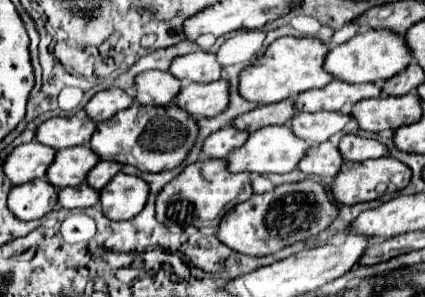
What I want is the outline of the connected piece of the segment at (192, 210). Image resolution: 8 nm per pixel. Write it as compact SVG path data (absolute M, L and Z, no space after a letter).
M222 159L196 161L196 163L188 165L178 177L174 177L156 195L156 219L166 227L170 227L170 225L178 225L178 227L186 227L186 225L218 227L220 219L236 205L238 195L242 191L246 191L248 183L250 183L248 173L230 173Z

